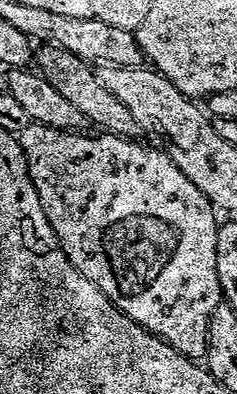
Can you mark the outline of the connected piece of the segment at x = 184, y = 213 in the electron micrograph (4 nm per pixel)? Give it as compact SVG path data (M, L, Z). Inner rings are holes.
M28 122L17 136L23 151L23 158L27 162L27 176L31 180L40 210L43 212L44 219L47 220L48 229L52 233L55 231L55 236L59 239L58 251L64 252L67 255L67 261L82 276L89 278L89 282L93 282L93 286L100 288L109 298L109 302L113 302L113 306L117 306L117 310L121 310L126 316L133 318L133 322L137 322L155 336L160 336L167 343L176 346L182 345L183 335L195 324L195 311L198 310L199 303L206 298L207 291L213 288L213 233L217 227L216 209L207 196L201 194L201 190L197 190L197 186L193 186L193 182L189 182L189 178L185 178L185 174L181 174L181 170L177 170L175 163L167 157L167 153L162 148L158 146L146 148L145 145L138 144L138 139L126 136L83 135L87 134Z

